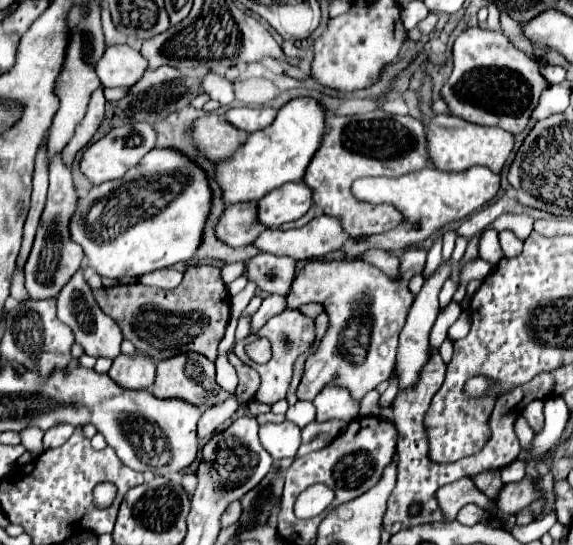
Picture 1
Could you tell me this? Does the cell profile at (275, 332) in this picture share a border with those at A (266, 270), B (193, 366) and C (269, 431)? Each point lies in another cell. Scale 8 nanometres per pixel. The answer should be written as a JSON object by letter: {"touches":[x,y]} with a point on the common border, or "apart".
{"A":"apart","B":"apart","C":"apart"}

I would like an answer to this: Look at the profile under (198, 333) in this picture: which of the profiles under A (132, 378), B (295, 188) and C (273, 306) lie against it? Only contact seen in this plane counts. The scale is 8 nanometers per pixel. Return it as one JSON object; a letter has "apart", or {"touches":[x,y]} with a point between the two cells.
{"A":{"touches":[147,356]},"B":"apart","C":"apart"}

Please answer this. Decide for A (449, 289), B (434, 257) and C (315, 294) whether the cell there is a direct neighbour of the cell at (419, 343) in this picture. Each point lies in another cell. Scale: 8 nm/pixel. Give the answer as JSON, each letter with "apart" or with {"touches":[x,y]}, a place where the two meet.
{"A":{"touches":[440,291]},"B":{"touches":[434,270]},"C":{"touches":[399,335]}}

